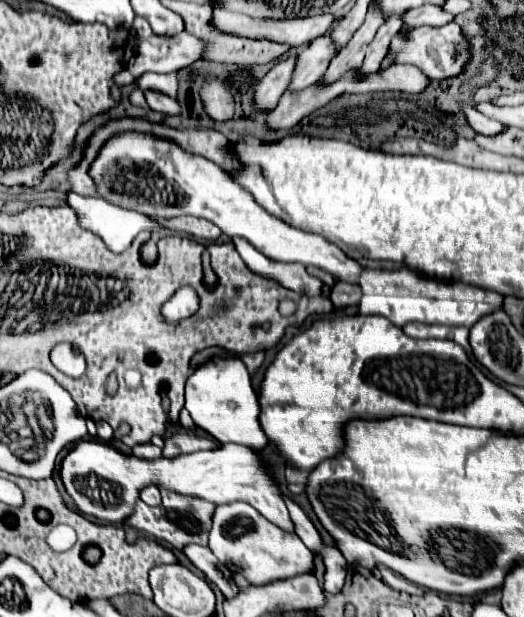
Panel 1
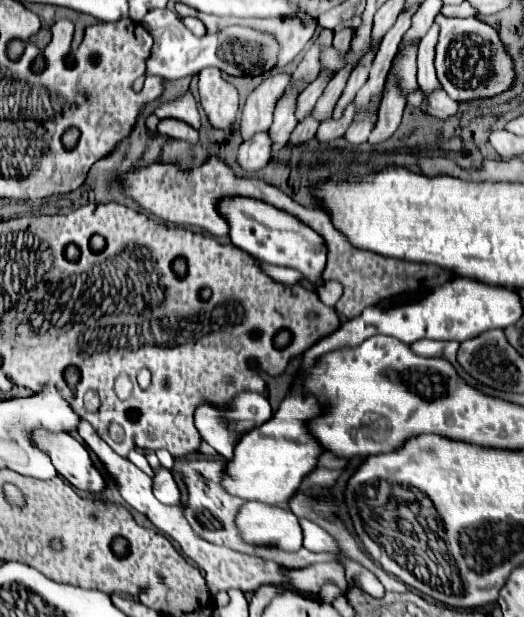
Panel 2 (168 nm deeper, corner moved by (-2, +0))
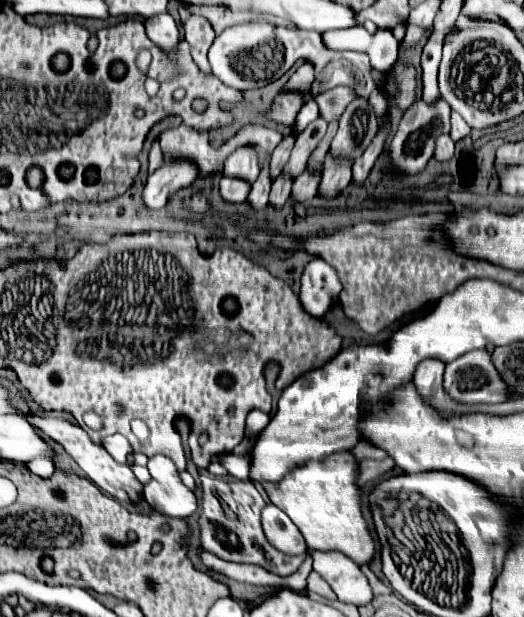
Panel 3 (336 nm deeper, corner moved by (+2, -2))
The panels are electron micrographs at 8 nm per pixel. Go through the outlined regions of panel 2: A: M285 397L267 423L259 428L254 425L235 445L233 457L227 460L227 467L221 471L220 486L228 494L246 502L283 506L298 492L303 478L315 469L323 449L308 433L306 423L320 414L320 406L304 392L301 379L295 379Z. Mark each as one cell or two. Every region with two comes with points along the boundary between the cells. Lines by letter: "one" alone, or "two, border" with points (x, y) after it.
A: one

